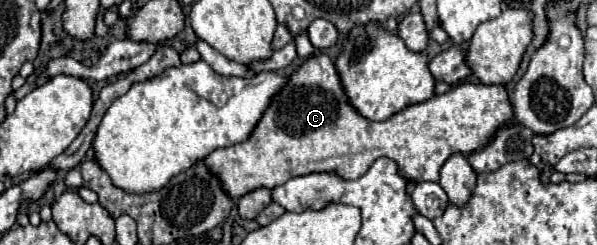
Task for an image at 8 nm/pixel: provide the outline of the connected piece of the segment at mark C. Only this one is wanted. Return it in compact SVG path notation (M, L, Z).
M327 54L311 56L297 72L287 78L283 90L273 98L271 106L255 126L253 134L235 146L219 148L207 158L203 158L205 166L211 174L215 174L223 186L223 190L233 198L239 200L243 194L253 192L257 188L275 188L285 184L293 176L303 176L311 172L337 172L347 180L355 180L367 172L373 160L387 156L399 164L403 176L411 182L439 182L439 170L453 154L473 154L485 148L493 136L501 130L515 124L513 106L509 102L509 92L501 84L481 84L481 82L461 82L447 90L441 96L433 96L425 102L407 106L405 110L397 112L389 120L371 122L357 114L357 110L349 104L335 64L329 60Z

